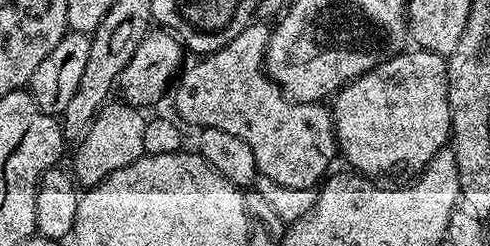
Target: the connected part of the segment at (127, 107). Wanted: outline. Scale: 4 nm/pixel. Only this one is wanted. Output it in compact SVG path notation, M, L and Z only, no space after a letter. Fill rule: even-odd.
M110 102L94 117L77 141L78 149L74 152L74 168L72 175L83 189L95 188L100 181L108 178L116 170L124 170L132 162L144 155L145 115L141 116L139 109L125 102Z

